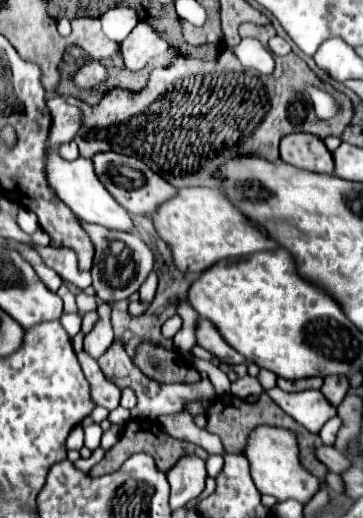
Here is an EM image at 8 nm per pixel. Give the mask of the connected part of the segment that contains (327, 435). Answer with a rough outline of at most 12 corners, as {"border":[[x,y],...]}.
{"border":[[337,415],[319,431],[325,445],[333,445],[341,419]]}

